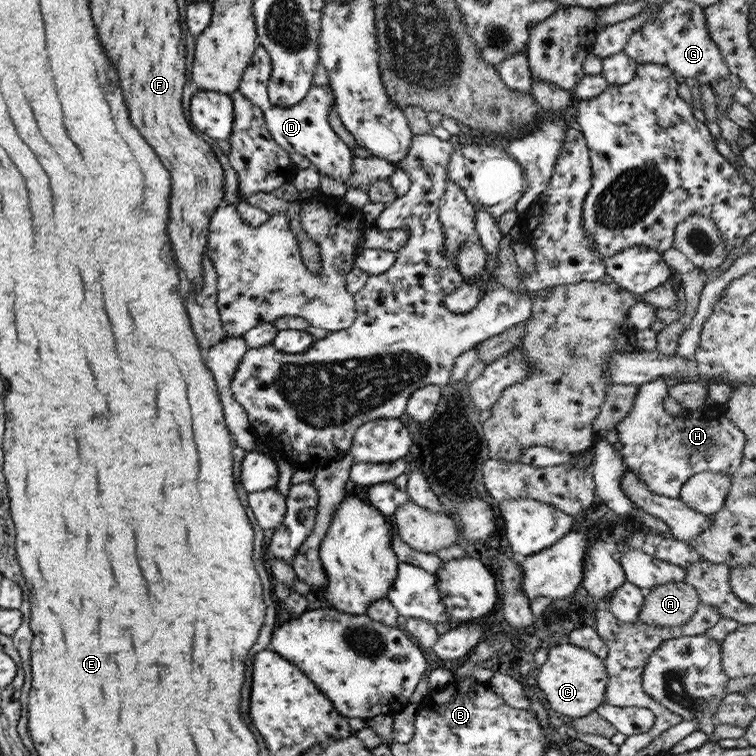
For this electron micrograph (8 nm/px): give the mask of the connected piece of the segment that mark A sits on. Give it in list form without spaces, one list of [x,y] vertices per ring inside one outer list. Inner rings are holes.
[[[667,582],[645,590],[637,620],[651,626],[681,626],[697,608],[695,589],[684,582]]]

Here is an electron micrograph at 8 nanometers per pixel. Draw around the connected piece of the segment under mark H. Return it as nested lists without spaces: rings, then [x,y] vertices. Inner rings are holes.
[[[664,378],[637,385],[635,400],[629,412],[616,424],[614,432],[623,445],[623,462],[635,478],[639,478],[649,492],[677,499],[685,480],[697,472],[733,474],[742,458],[745,435],[727,417],[725,404],[703,404],[675,416],[666,413],[661,404],[667,385]]]

